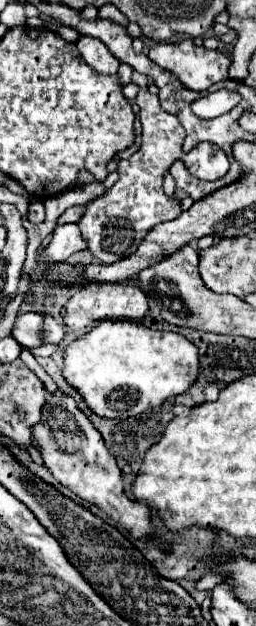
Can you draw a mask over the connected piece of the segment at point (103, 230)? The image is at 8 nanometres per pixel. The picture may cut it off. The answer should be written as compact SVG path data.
M141 89L135 101L139 105L139 119L143 123L141 147L129 159L119 161L117 167L119 181L103 197L89 201L85 205L87 211L79 221L79 229L83 233L83 239L87 241L87 249L101 263L115 263L119 259L125 259L127 255L133 255L141 239L155 225L171 221L181 215L179 201L169 199L163 193L163 175L169 171L171 163L181 159L183 155L181 151L185 139L183 125L179 123L179 119L167 115L159 107L157 95L151 95L149 91Z

